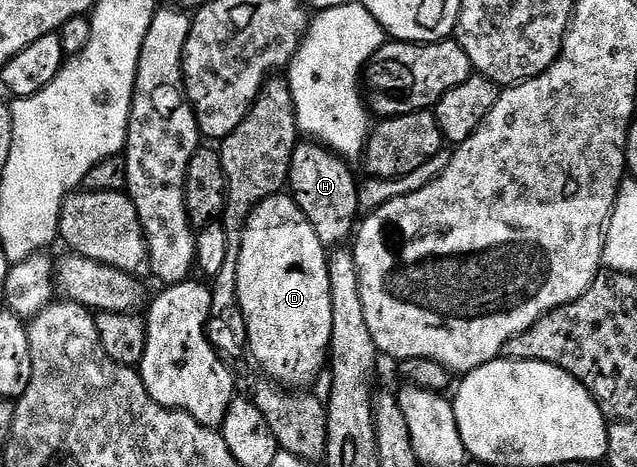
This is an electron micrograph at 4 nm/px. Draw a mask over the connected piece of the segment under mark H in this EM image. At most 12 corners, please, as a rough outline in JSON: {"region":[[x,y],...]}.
{"region":[[298,142],[288,186],[326,249],[359,219],[342,156]]}

